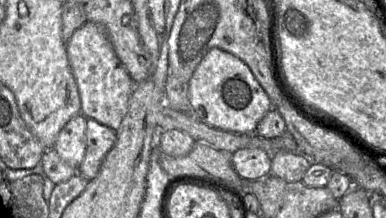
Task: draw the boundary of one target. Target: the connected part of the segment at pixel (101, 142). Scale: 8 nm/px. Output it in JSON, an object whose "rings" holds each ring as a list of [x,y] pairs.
{"rings":[[[87,118],[85,134],[86,153],[78,173],[90,181],[98,175],[105,156],[116,143],[117,135],[116,131],[93,118]]]}

